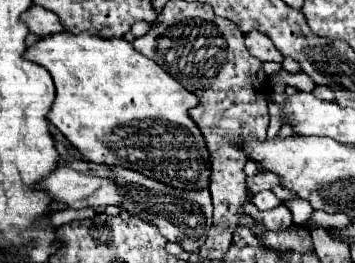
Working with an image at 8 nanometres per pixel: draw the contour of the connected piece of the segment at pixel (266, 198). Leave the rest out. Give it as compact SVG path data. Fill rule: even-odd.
M258 192L250 198L250 202L258 208L258 210L272 210L274 206L280 204L280 200L272 194L272 192Z

